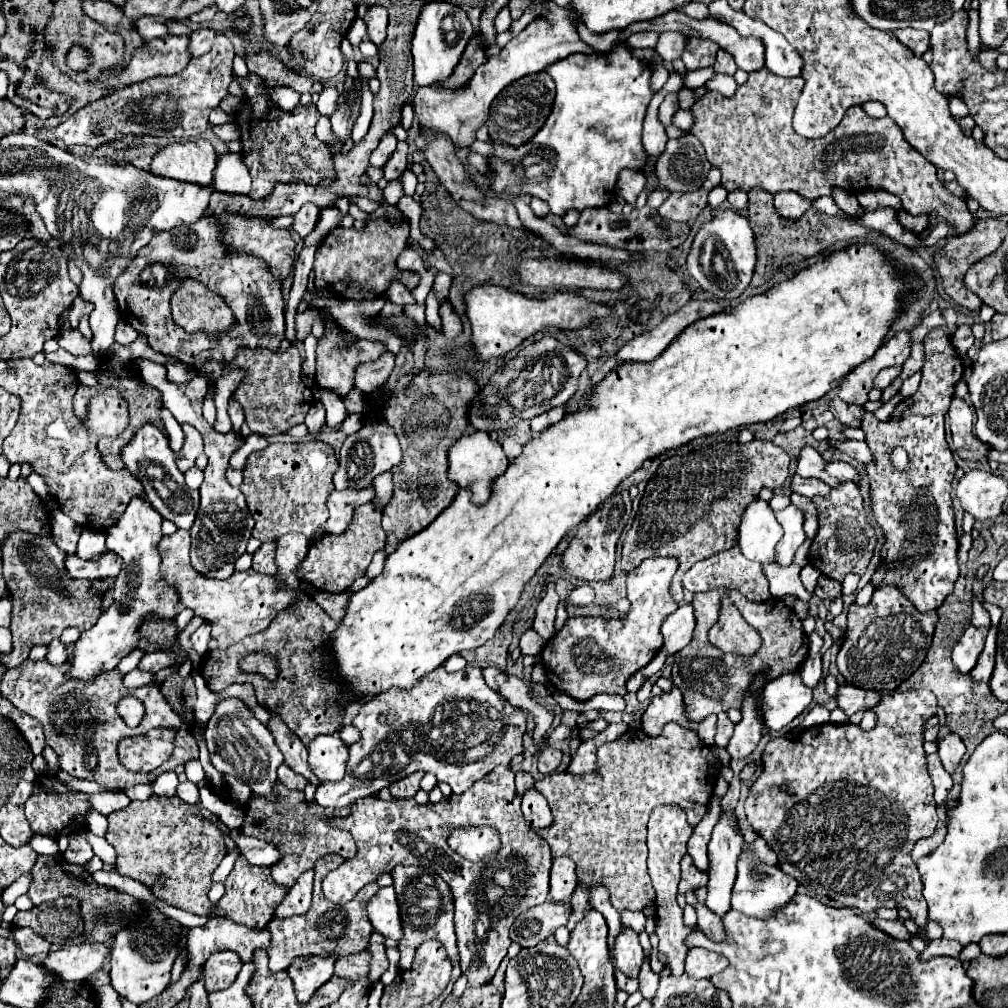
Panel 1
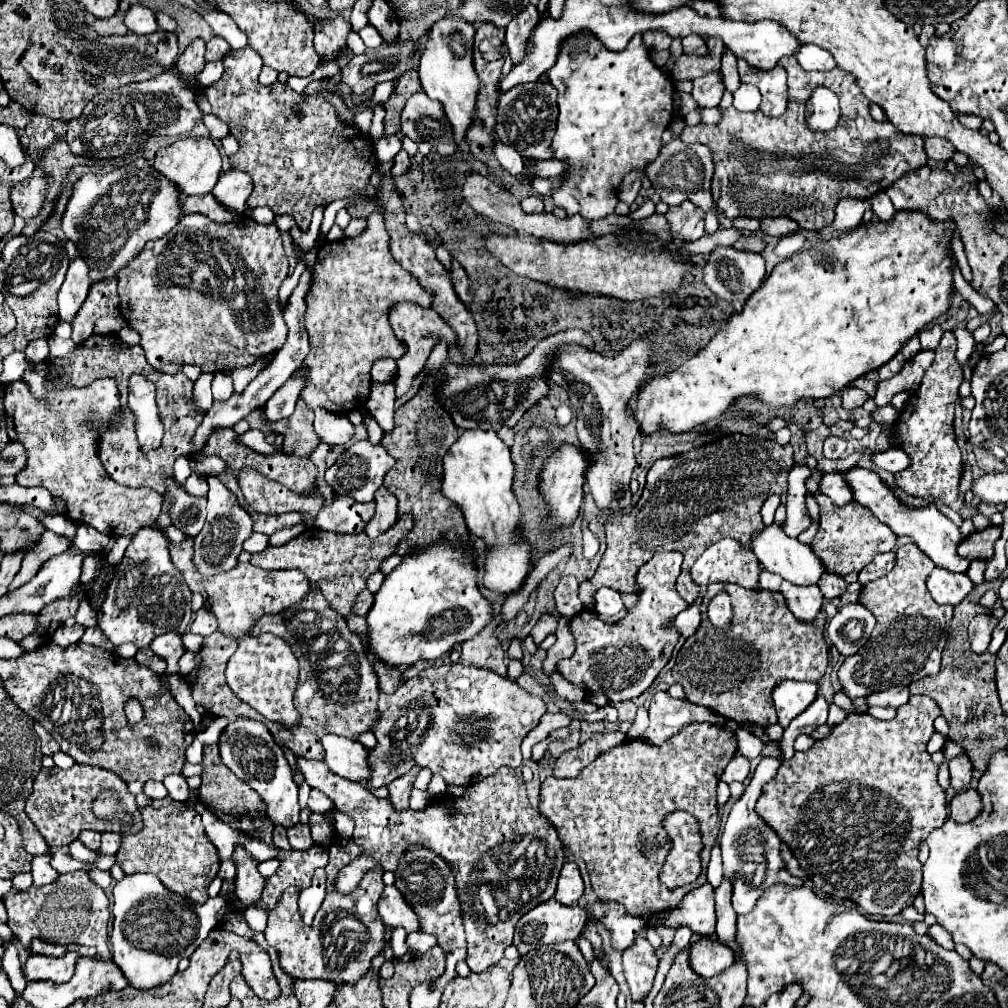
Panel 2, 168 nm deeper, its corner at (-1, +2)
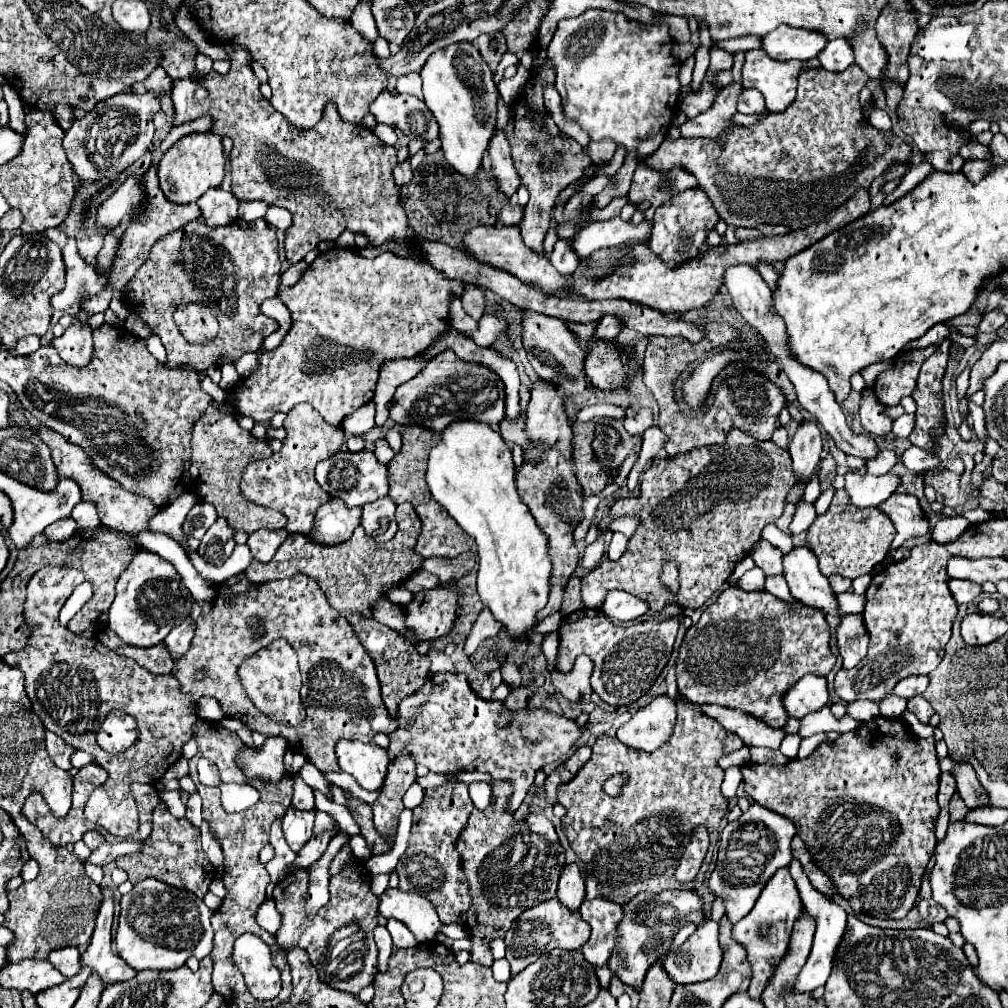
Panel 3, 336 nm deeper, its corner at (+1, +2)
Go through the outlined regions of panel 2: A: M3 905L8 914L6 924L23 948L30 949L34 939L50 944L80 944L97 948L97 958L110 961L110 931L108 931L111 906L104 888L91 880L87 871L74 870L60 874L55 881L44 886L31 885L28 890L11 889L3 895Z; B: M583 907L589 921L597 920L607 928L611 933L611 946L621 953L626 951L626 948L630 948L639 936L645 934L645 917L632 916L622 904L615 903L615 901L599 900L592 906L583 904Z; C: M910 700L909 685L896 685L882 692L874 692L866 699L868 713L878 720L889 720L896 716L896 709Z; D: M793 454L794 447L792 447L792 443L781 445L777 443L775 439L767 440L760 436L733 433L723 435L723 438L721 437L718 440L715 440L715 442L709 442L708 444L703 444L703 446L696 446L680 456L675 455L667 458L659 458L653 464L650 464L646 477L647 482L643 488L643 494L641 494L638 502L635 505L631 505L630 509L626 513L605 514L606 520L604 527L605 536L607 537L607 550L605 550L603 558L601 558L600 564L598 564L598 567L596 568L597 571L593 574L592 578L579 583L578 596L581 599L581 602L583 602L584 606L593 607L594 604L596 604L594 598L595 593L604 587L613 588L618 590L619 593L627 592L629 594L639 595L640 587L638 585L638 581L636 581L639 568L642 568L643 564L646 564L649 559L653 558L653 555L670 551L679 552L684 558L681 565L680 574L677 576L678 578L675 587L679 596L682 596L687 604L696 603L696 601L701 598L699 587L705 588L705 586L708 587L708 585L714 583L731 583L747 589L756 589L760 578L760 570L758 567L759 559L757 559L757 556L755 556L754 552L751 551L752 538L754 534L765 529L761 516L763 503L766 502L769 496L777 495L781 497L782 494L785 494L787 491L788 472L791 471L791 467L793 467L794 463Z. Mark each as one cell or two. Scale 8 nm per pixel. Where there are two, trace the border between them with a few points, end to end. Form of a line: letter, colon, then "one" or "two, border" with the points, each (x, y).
A: one
B: one
C: two, border (869, 707), (871, 705), (891, 705), (896, 708)
D: two, border (750, 549), (732, 537), (723, 537), (715, 541), (690, 568), (690, 576), (700, 586)

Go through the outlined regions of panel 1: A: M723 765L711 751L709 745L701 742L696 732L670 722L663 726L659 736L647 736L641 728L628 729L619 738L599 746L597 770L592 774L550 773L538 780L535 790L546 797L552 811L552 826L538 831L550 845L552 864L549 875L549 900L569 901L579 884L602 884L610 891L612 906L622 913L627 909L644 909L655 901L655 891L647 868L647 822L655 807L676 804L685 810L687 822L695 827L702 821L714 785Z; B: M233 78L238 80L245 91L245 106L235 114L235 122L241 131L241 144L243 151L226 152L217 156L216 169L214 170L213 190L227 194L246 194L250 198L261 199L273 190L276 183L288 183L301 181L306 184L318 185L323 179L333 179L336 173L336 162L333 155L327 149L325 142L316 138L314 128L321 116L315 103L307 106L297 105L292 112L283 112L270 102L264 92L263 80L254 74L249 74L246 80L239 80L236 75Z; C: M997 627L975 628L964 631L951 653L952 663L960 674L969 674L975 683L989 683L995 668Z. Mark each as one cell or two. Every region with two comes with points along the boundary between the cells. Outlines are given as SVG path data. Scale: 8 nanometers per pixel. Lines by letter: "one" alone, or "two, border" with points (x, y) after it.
A: two, border (553, 858), (556, 856), (566, 856), (575, 866), (575, 876), (579, 881)
B: two, border (241, 153), (251, 180), (249, 194)
C: two, border (989, 628), (985, 635), (984, 645), (969, 673)

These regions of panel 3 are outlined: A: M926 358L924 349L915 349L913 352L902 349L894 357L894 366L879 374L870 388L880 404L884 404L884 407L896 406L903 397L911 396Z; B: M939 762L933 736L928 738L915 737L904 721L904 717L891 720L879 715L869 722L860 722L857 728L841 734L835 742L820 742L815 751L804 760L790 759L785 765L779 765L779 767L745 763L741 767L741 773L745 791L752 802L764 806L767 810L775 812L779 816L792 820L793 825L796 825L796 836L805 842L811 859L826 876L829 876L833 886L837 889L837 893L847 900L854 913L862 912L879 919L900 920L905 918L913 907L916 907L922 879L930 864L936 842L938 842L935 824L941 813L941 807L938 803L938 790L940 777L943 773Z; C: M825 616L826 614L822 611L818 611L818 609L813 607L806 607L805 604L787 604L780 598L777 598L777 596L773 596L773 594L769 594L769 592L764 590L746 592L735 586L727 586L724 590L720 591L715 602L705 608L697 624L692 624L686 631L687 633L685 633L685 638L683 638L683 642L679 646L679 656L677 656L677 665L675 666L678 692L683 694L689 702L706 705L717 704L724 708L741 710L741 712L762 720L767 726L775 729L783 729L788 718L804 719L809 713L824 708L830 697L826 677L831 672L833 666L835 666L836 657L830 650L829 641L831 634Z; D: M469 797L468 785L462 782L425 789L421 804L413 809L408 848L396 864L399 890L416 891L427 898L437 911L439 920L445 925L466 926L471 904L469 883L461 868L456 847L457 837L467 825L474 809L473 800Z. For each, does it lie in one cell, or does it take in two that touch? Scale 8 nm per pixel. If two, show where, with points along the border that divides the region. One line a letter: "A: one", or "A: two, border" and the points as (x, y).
A: one
B: one
C: two, border (825, 677), (806, 673), (783, 693), (781, 696), (782, 708), (788, 717)
D: one

